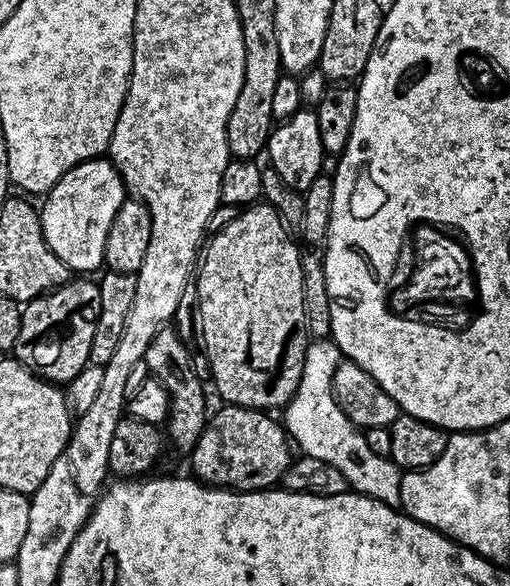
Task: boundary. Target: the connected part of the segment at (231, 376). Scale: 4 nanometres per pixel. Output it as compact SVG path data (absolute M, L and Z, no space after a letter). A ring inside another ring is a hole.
M259 201L245 209L239 210L238 215L224 229L213 232L214 240L207 242L200 266L196 271L196 286L198 288L198 325L200 328L200 343L203 343L204 353L210 362L210 379L218 390L221 402L235 407L255 407L258 411L269 412L270 407L285 408L300 385L300 373L304 373L304 353L308 342L306 329L306 314L304 313L304 281L302 280L302 251L299 244L293 243L291 232L280 221L276 209L265 201Z

